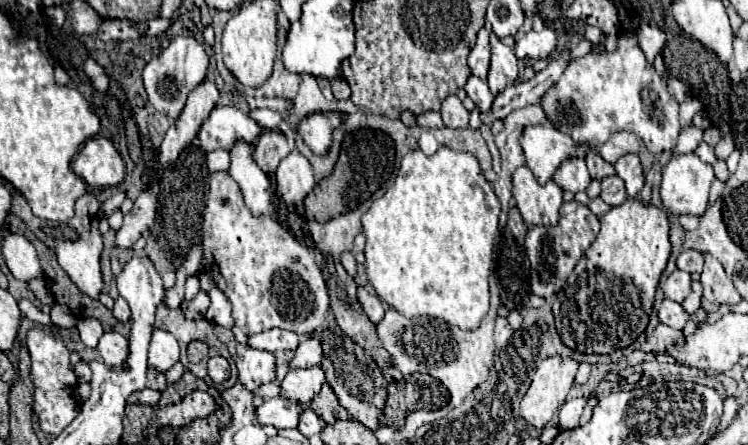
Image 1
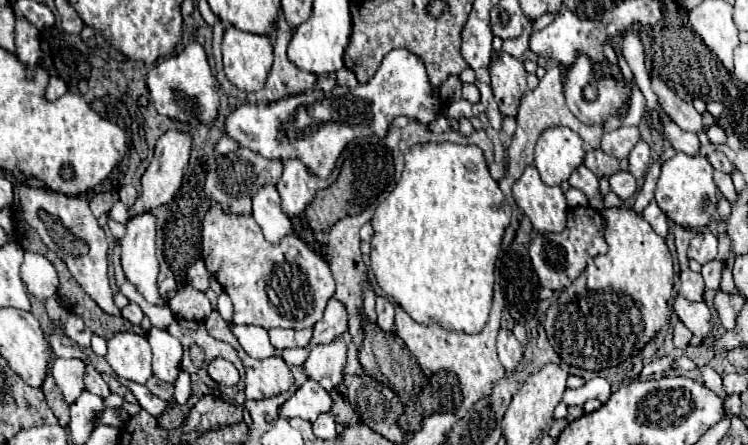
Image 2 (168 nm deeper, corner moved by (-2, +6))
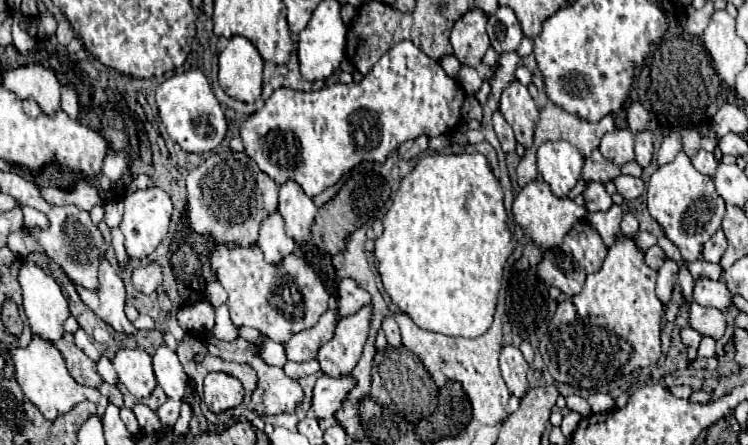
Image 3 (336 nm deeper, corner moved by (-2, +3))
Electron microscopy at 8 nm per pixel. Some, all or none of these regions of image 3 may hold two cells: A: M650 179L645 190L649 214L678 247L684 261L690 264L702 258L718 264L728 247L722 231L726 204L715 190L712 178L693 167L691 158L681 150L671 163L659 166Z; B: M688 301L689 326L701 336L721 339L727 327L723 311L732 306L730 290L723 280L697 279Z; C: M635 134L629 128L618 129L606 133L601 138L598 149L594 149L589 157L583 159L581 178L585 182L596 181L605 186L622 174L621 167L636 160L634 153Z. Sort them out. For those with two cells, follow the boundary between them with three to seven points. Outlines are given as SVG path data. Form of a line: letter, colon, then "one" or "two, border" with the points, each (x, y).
A: two, border (721, 228), (701, 246), (702, 257)
B: two, border (690, 299), (694, 299), (704, 306), (718, 308), (722, 312)
C: two, border (597, 150), (606, 158), (612, 160), (619, 168)

